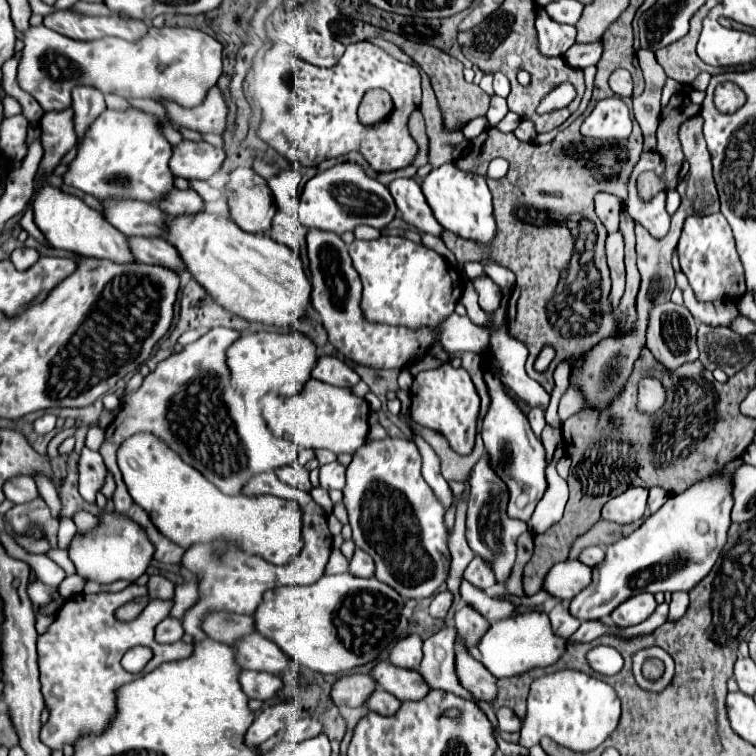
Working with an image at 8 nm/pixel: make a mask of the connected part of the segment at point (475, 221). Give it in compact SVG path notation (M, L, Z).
M449 162L445 166L433 168L433 172L423 180L421 188L437 222L445 230L489 248L497 236L497 222L493 216L493 196L485 180L487 178L481 174L463 172Z

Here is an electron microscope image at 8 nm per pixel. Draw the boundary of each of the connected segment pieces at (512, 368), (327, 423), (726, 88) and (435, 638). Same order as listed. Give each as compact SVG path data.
M504 324L501 328L495 328L495 334L491 336L491 346L493 346L491 360L501 374L501 382L507 388L511 388L519 398L523 398L529 406L547 410L549 394L543 390L541 384L537 384L525 374L527 360L525 344L511 338L507 325Z
M311 378L305 388L295 396L265 394L261 398L263 418L267 428L277 436L295 442L301 448L327 448L335 454L353 454L365 444L369 434L369 404L365 398L355 396L349 388L337 388L327 382Z
M727 82L727 84L717 86L717 90L715 90L715 106L721 112L735 112L739 106L743 106L743 102L745 102L745 96L735 84Z
M453 626L443 628L441 632L433 634L423 642L423 662L419 666L419 672L429 682L431 688L439 688L445 692L453 692L461 698L473 700L489 718L492 726L499 733L499 724L495 709L486 702L479 702L461 686L457 674L455 674L455 638L457 632Z

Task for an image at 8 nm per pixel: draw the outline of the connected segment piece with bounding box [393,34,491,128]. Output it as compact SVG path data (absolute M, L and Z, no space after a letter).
M397 34L397 38L393 38L393 42L403 50L407 52L425 72L427 76L431 78L431 86L437 94L437 100L439 100L439 106L441 106L441 112L443 112L443 118L445 118L445 124L449 128L457 128L461 122L469 122L477 116L483 116L489 108L491 97L481 88L475 88L475 84L467 84L465 78L463 78L463 64L445 54L443 50L436 48L435 46L423 46L423 44L417 44L417 42L411 42L403 36Z

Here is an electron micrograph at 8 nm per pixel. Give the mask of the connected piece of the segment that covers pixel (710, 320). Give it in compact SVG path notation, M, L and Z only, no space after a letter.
M675 274L677 278L677 286L683 290L683 298L685 298L685 306L689 308L689 312L703 324L707 326L731 326L731 322L737 318L739 310L731 300L725 302L699 302L693 296L693 290L687 282L687 278L683 274Z

